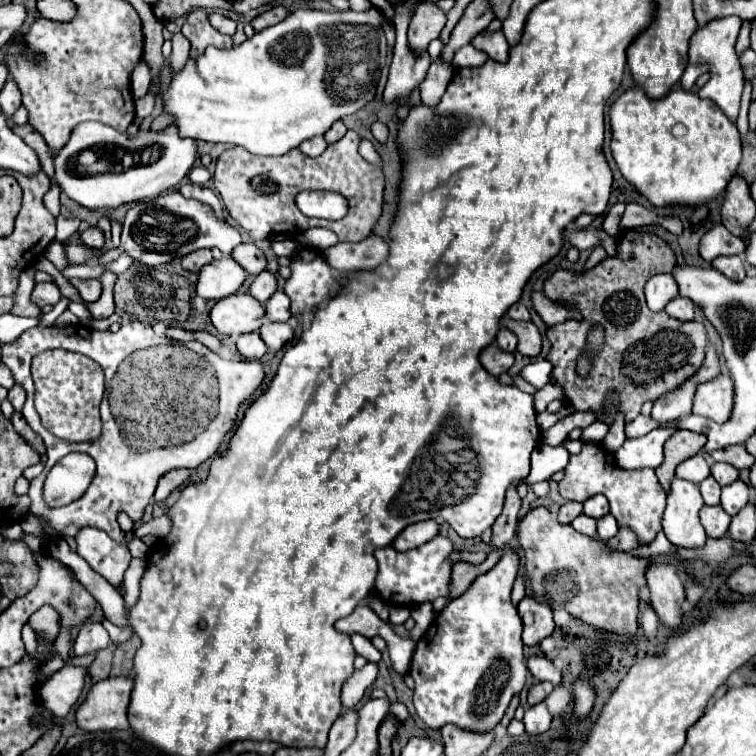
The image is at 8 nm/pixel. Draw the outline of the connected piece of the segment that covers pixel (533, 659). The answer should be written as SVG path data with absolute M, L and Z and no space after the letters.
M529 656L527 658L527 668L529 668L529 672L537 678L537 680L549 680L549 682L553 682L555 686L557 684L561 684L561 672L553 666L553 662L551 660L547 660L547 658L543 658L543 656Z

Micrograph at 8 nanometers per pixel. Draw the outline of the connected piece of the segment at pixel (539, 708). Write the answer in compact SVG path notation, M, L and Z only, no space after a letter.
M545 702L527 708L525 716L523 716L523 724L525 724L525 732L527 734L541 734L541 732L549 730L551 714L549 714Z

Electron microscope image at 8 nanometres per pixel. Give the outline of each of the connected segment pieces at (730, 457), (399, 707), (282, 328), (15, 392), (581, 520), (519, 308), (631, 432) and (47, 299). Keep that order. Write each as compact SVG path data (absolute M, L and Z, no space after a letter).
M739 444L739 446L727 446L723 450L715 450L711 452L711 458L715 462L725 462L725 464L731 464L735 466L737 470L745 470L745 468L751 468L755 458Z
M395 702L395 704L389 706L387 716L393 716L397 720L397 724L403 724L407 720L407 708L401 702Z
M267 322L261 326L261 338L271 350L281 350L287 342L293 340L293 328L289 324Z
M15 384L11 390L9 390L9 402L13 404L13 408L15 410L21 410L23 408L23 404L25 404L25 390L23 390L23 386L19 386L19 384Z
M585 514L577 516L577 518L571 522L571 526L573 526L575 530L579 530L581 534L585 534L585 536L597 538L597 526L595 526L595 520L591 520L591 518L585 516Z
M513 304L511 308L509 308L509 312L507 312L507 316L509 318L513 318L513 320L531 320L531 314L529 314L529 310L523 306L523 304Z
M637 416L631 424L625 424L625 436L627 438L639 438L639 436L643 436L655 428L665 428L665 424L653 420L651 416Z
M39 282L39 284L35 284L33 294L31 294L31 300L33 300L39 308L43 308L43 306L47 306L47 304L57 304L59 298L61 298L61 292L59 292L57 284L49 284L49 282Z

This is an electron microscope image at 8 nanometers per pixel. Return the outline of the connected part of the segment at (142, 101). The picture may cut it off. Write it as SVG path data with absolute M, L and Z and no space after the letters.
M147 94L147 96L139 98L139 100L135 102L137 116L139 116L139 118L147 118L147 116L151 114L151 110L153 110L153 104L155 104L155 98L153 98L151 94Z

